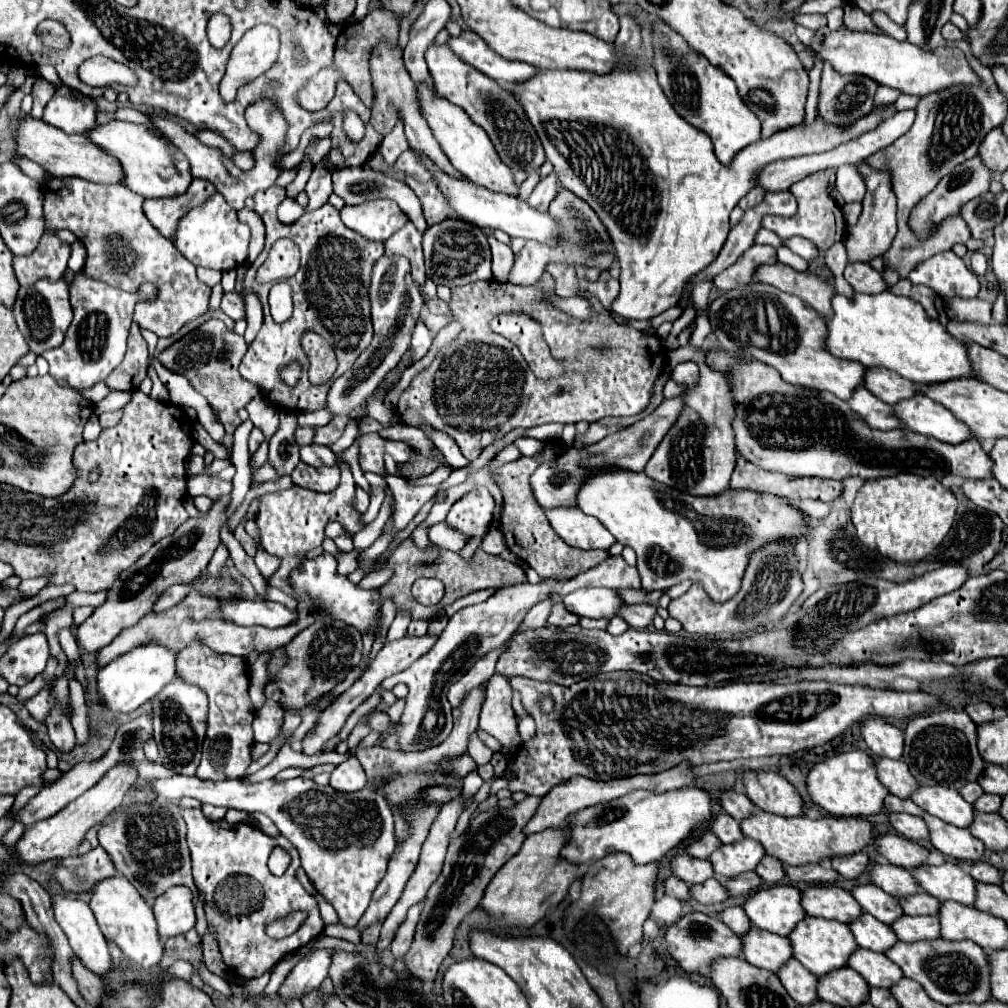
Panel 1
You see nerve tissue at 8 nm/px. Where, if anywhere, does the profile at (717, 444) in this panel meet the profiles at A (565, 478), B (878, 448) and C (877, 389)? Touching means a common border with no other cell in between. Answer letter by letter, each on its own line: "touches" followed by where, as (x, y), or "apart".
A: touches (667, 432)
B: touches (731, 397)
C: apart

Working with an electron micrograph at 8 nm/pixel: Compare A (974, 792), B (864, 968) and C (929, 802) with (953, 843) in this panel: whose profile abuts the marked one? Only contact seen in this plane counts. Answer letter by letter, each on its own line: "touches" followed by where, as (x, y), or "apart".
A: apart
B: apart
C: touches (946, 821)

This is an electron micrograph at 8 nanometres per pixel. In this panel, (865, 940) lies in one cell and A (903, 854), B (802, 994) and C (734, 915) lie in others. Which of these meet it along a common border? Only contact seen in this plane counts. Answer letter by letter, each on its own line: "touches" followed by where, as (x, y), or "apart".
A: apart
B: apart
C: apart

